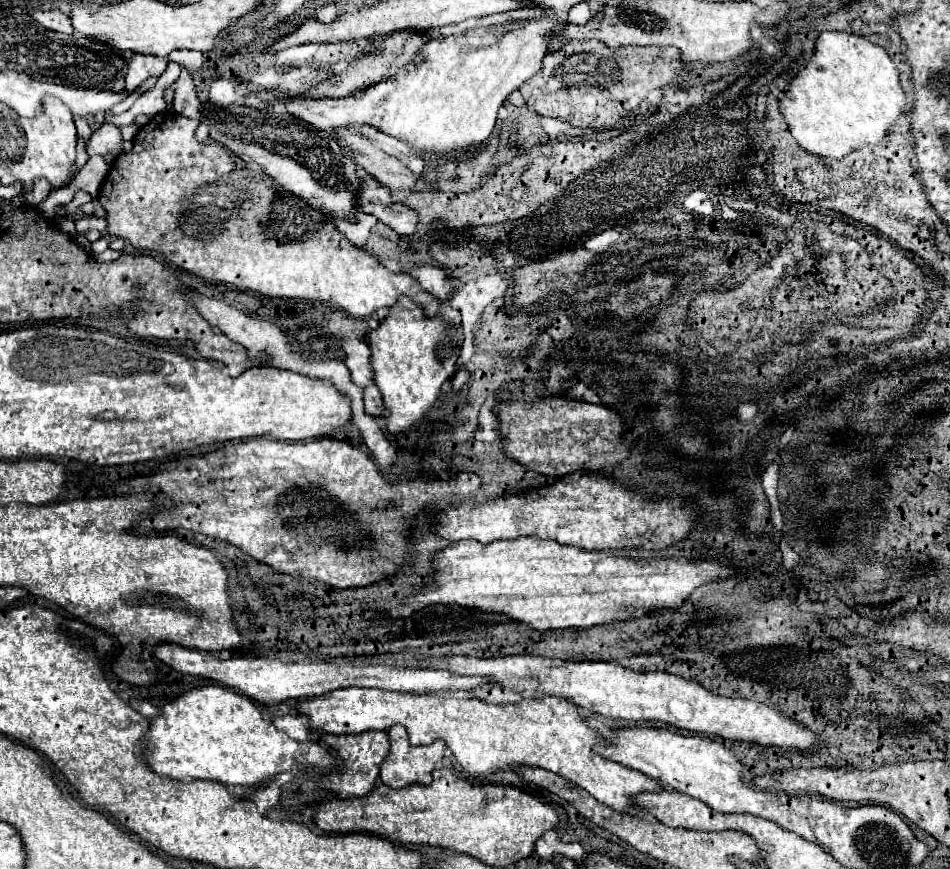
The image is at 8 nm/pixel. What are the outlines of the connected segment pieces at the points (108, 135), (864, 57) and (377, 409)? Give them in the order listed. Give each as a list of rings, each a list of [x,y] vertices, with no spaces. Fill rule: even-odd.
[[[101,125],[89,139],[87,143],[87,153],[91,155],[105,155],[105,153],[113,153],[119,155],[123,153],[123,137],[121,137],[121,129],[117,125]]]
[[[825,31],[815,41],[815,55],[811,63],[807,63],[807,67],[791,81],[779,105],[791,135],[805,151],[819,157],[843,159],[863,145],[881,143],[887,133],[891,133],[891,127],[907,113],[907,95],[901,87],[899,69],[883,47],[853,33]]]
[[[377,385],[365,387],[363,401],[365,401],[365,411],[367,411],[369,415],[373,415],[373,417],[383,415],[383,403],[381,403],[381,393],[379,393]]]

